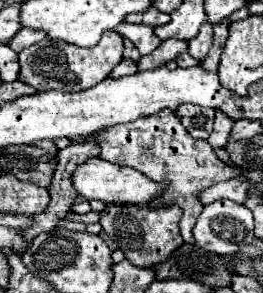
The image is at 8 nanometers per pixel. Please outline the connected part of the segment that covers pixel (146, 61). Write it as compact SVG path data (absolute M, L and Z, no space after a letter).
M176 38L164 40L152 54L142 56L138 60L138 70L154 70L154 68L160 68L168 60L176 60L186 50L188 50L188 42L182 42L182 40L176 40Z

